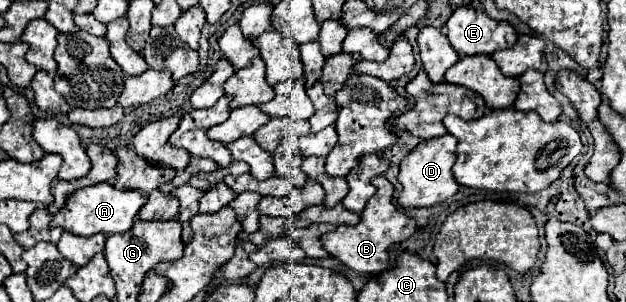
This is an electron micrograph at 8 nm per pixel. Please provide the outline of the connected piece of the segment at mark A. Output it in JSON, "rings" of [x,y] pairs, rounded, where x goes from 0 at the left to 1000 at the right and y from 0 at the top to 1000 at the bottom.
{"rings":[[[160,603],[141,623],[131,623],[128,636],[115,636],[115,649],[109,649],[99,702],[89,702],[83,715],[80,748],[99,748],[102,762],[121,775],[121,781],[150,781],[157,768],[176,781],[176,775],[188,775],[188,768],[201,768],[211,755],[220,695],[227,689],[230,662],[236,656],[233,636],[224,629],[188,629],[173,603]]]}

